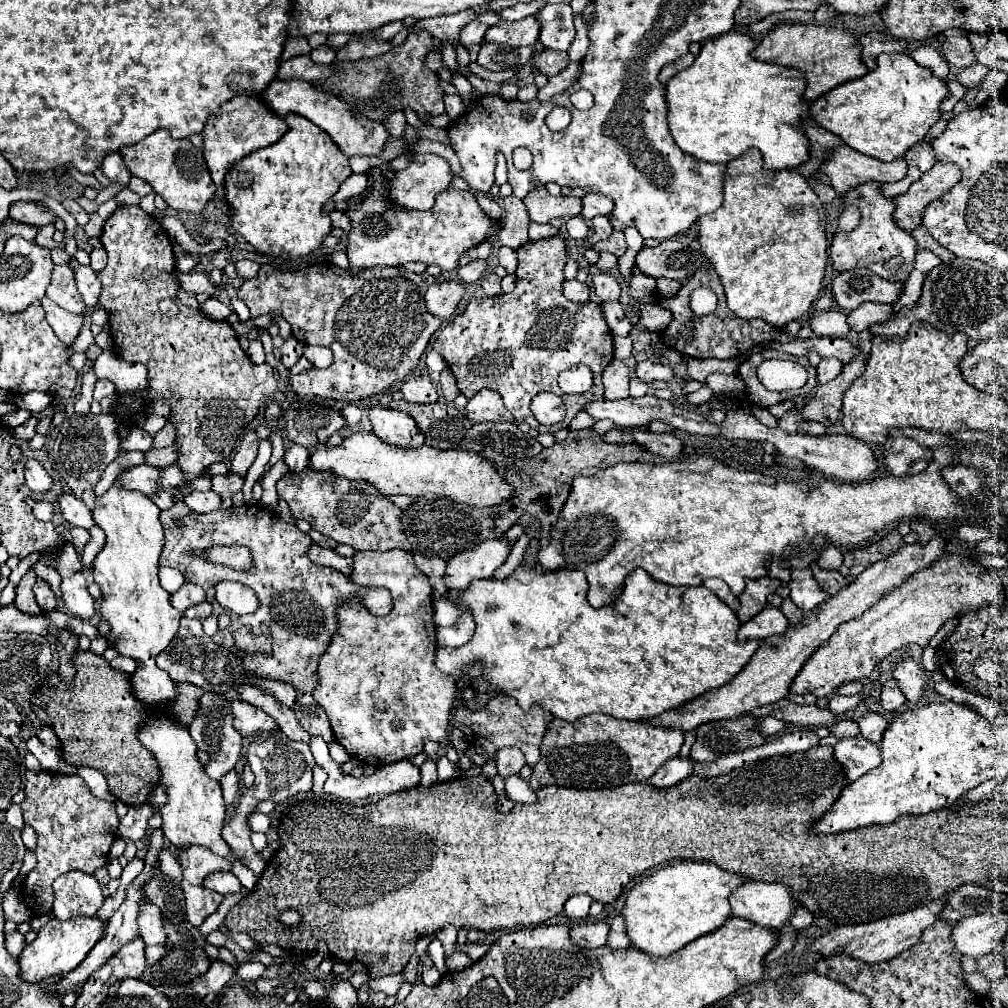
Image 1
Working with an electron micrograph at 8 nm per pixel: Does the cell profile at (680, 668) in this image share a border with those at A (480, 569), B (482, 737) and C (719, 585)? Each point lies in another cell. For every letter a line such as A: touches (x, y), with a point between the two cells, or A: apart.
A: touches (469, 584)
B: touches (530, 707)
C: touches (718, 598)

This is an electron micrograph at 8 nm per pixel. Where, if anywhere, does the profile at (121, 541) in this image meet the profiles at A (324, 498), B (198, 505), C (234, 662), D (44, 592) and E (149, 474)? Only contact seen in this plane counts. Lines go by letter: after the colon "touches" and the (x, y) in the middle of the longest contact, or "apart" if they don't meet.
A: apart
B: apart
C: touches (163, 650)
D: apart
E: touches (132, 489)

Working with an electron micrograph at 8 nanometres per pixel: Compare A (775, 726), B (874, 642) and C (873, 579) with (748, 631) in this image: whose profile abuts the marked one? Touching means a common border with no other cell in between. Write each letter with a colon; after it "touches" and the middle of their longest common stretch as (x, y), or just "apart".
A: apart
B: apart
C: touches (776, 634)

